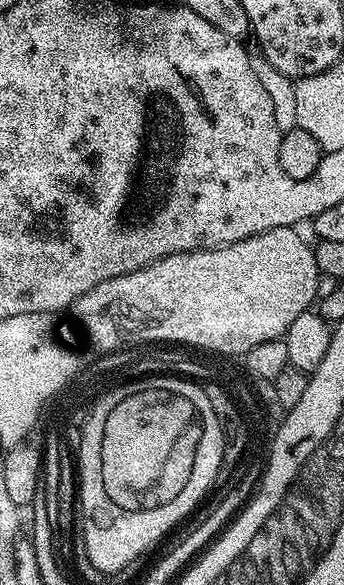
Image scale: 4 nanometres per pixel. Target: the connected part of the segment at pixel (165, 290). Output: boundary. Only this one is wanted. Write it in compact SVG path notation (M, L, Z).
M278 227L270 231L262 231L250 239L242 239L238 243L223 245L221 249L196 249L192 253L175 253L169 257L152 261L138 271L130 271L126 275L106 279L106 283L98 283L98 287L86 291L72 305L75 309L80 309L79 318L80 322L83 322L84 332L89 334L93 340L96 340L96 345L102 346L104 354L123 350L129 343L150 343L146 341L172 343L168 341L181 341L184 345L197 345L200 351L212 350L217 354L243 355L250 352L254 347L258 347L258 343L283 338L284 334L288 332L290 323L294 323L294 319L298 319L298 315L309 312L317 300L316 287L322 274L320 268L316 266L313 246L311 244L307 245L296 233L299 232L295 228Z

